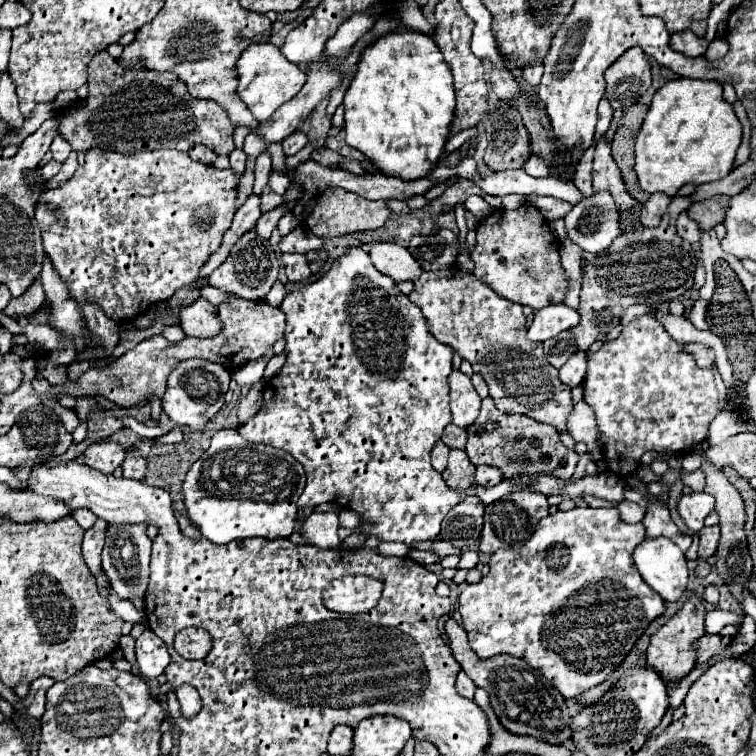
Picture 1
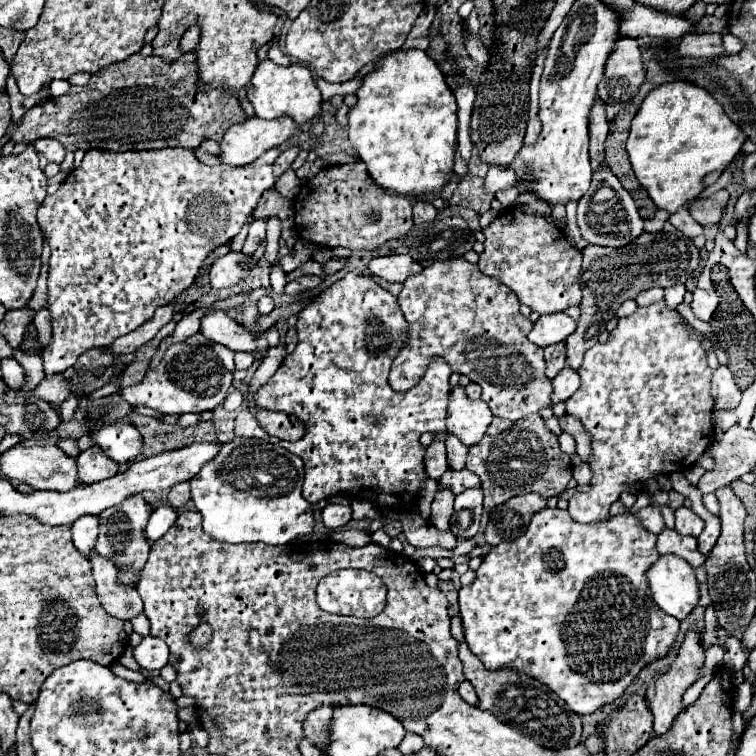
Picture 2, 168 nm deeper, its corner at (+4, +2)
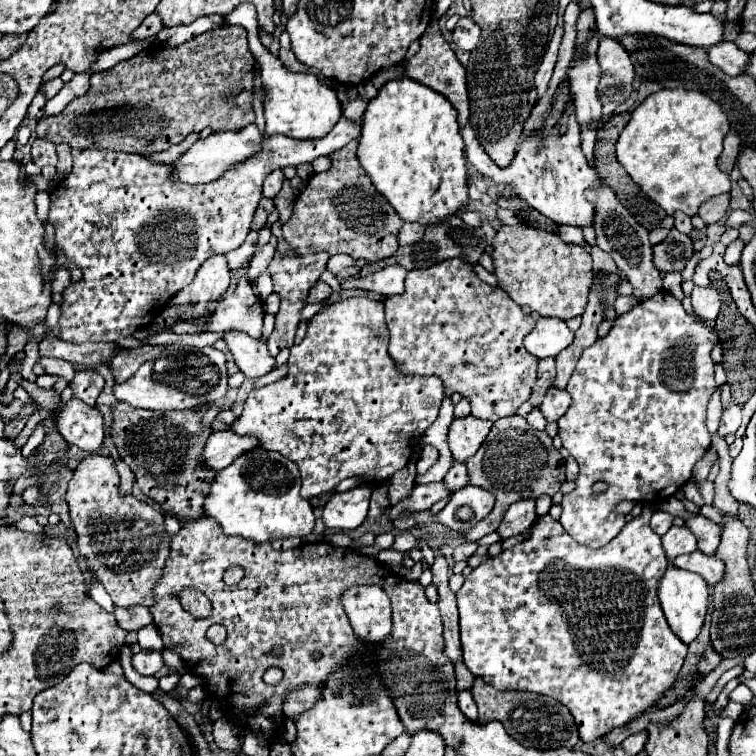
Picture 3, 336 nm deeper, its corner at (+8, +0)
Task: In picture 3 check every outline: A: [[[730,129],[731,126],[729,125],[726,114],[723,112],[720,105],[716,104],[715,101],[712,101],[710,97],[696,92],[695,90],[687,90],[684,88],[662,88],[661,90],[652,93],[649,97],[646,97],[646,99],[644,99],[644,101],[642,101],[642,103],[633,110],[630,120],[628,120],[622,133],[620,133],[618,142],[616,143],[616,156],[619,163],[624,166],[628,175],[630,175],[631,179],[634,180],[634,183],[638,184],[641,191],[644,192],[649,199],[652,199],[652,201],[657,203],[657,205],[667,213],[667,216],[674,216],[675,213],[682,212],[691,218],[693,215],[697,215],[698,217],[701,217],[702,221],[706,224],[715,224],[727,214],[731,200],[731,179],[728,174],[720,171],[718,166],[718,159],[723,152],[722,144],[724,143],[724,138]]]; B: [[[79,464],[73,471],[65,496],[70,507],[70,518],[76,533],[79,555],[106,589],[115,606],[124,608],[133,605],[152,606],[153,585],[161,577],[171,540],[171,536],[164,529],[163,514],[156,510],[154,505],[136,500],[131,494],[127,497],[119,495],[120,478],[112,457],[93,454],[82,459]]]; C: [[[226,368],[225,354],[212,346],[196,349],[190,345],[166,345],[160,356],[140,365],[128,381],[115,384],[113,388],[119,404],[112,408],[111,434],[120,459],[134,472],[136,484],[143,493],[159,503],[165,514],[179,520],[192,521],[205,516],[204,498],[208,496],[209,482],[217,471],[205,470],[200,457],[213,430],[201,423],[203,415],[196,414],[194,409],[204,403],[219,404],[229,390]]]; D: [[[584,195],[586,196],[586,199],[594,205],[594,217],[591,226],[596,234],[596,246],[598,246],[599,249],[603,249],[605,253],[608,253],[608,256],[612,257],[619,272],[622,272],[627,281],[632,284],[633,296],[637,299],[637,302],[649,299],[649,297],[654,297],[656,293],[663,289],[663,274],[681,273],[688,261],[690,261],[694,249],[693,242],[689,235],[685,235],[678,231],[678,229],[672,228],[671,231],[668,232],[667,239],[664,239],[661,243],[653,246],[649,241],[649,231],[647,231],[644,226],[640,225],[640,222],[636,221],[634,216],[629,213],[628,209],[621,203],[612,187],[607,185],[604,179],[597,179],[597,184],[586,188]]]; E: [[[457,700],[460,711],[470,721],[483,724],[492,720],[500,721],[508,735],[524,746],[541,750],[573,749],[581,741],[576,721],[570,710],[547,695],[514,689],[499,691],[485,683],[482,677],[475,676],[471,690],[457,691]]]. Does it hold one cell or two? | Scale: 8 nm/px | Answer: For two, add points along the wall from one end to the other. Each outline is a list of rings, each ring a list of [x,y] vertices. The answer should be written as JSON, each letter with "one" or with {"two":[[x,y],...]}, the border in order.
{"A":{"two":[[729,194],[722,193],[708,198],[697,209],[697,214]]},"B":"one","C":{"two":[[119,402],[123,401],[131,406],[157,411],[181,410],[190,407],[193,409]]},"D":{"two":[[653,246],[652,261],[662,274]]},"E":{"two":[[471,690],[476,706],[479,721]]}}

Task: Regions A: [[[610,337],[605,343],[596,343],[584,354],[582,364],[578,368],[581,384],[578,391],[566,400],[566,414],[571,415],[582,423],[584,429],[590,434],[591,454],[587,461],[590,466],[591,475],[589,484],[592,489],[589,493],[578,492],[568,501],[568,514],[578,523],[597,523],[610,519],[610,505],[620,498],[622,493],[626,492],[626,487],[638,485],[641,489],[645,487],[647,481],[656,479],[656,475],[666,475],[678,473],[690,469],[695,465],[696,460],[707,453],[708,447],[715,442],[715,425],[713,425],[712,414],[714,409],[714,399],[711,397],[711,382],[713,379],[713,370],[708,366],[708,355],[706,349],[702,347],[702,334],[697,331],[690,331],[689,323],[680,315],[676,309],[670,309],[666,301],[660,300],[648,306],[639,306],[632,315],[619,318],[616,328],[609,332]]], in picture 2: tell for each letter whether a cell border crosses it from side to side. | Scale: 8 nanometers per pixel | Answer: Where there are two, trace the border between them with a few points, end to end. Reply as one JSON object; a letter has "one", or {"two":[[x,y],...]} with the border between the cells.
{"A":"one"}

